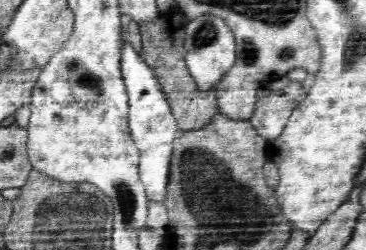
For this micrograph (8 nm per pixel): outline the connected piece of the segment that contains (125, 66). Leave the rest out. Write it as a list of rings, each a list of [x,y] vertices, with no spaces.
[[[121,37],[120,69],[128,93],[128,127],[140,150],[138,171],[140,181],[146,188],[150,201],[162,204],[166,200],[167,186],[170,182],[170,162],[174,149],[174,140],[181,134],[179,125],[171,113],[171,105],[165,92],[159,85],[157,74],[146,62],[140,52],[133,49],[127,39]]]

